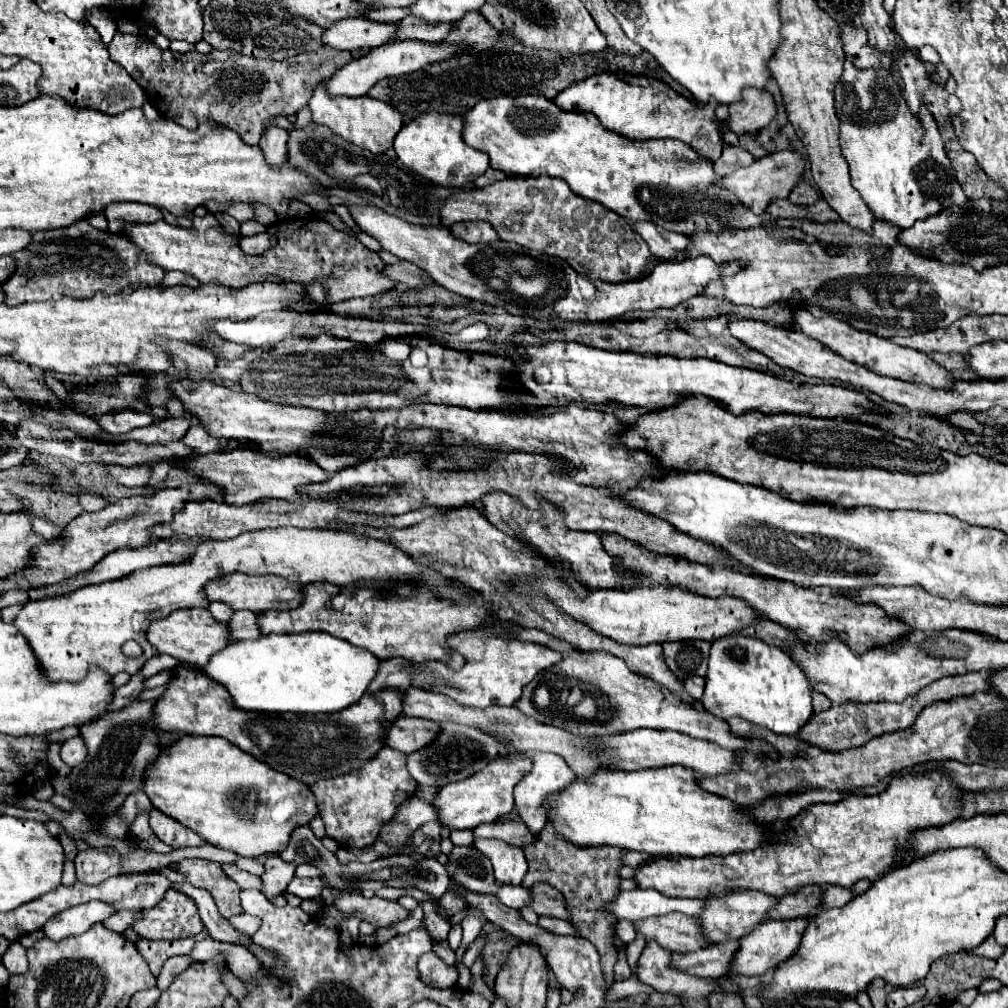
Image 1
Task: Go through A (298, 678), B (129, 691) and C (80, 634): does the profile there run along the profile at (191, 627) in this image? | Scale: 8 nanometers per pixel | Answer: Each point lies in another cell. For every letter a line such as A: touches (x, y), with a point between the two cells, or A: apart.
A: touches (215, 653)
B: apart
C: touches (164, 617)

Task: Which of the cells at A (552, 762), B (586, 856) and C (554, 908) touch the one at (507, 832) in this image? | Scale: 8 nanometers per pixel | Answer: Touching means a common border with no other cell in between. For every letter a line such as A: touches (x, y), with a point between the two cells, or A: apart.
A: touches (529, 828)
B: touches (531, 842)
C: apart

